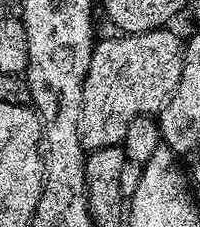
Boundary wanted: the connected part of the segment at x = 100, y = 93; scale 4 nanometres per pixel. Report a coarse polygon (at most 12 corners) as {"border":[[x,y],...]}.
{"border":[[165,27],[93,46],[83,101],[107,131],[156,114],[179,82]]}

